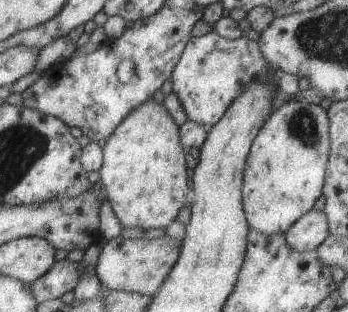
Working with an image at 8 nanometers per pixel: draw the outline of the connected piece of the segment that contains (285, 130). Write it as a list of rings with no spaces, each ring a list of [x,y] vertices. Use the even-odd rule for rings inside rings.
[[[289,100],[271,112],[251,142],[242,175],[242,206],[250,229],[265,235],[284,233],[298,217],[313,207],[317,197],[322,195],[329,148],[328,117],[319,104]]]

